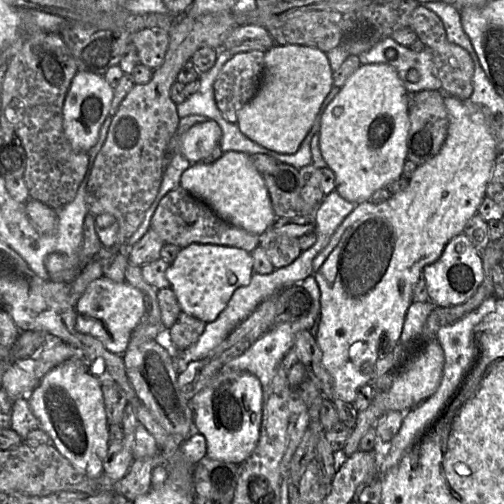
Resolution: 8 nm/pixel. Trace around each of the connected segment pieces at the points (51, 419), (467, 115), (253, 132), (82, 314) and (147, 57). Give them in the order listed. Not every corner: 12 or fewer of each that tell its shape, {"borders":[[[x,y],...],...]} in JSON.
{"borders":[[[81,351],[27,396],[80,472],[104,473],[108,421]],[[489,117],[407,188],[356,204],[314,258],[317,344],[353,403],[400,343],[422,270],[478,213]],[[273,45],[237,126],[295,153],[333,87],[326,52]],[[93,280],[75,329],[122,355],[146,314],[126,281]],[[158,27],[131,37],[139,63],[152,70],[162,65],[169,32]]]}

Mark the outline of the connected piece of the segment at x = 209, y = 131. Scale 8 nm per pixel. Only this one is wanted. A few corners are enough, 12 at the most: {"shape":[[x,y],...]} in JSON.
{"shape":[[214,120],[197,123],[181,136],[182,154],[200,162],[220,145]]}

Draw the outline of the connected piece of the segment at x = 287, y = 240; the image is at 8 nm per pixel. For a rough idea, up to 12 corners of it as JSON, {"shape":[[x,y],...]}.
{"shape":[[273,227],[259,240],[275,269],[302,252],[298,238]]}

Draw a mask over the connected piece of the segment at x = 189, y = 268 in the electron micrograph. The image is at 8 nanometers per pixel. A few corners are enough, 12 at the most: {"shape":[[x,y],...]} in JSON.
{"shape":[[192,243],[166,270],[182,312],[206,324],[250,283],[244,249]]}

